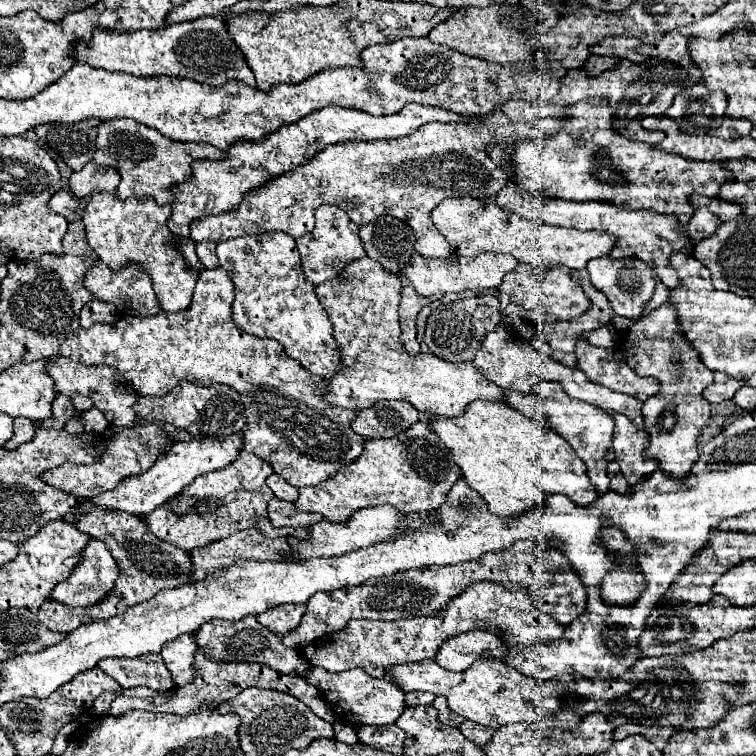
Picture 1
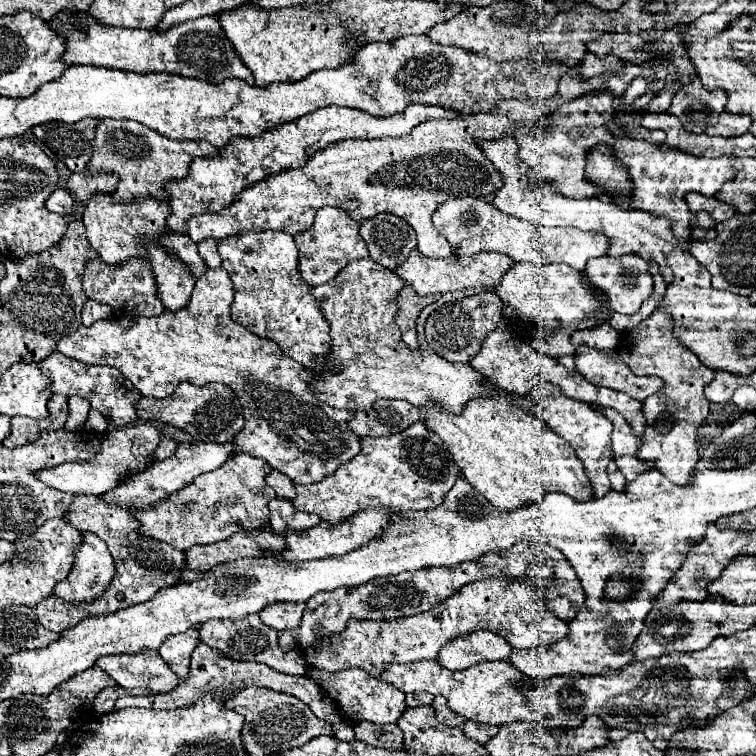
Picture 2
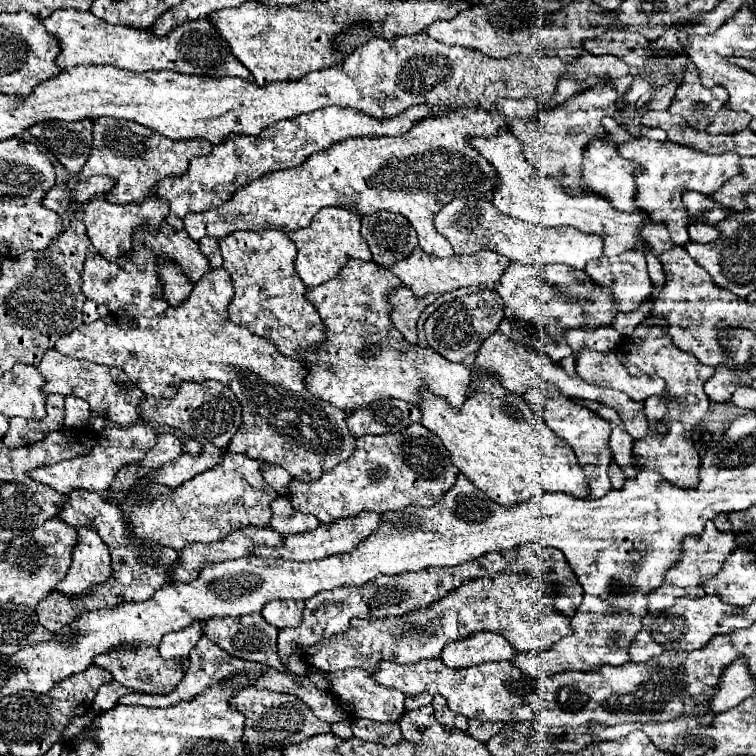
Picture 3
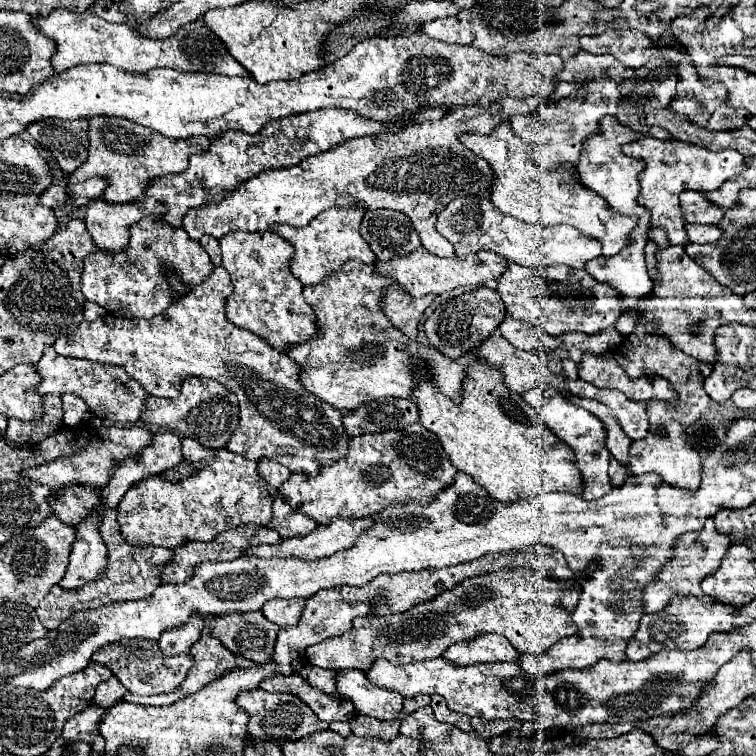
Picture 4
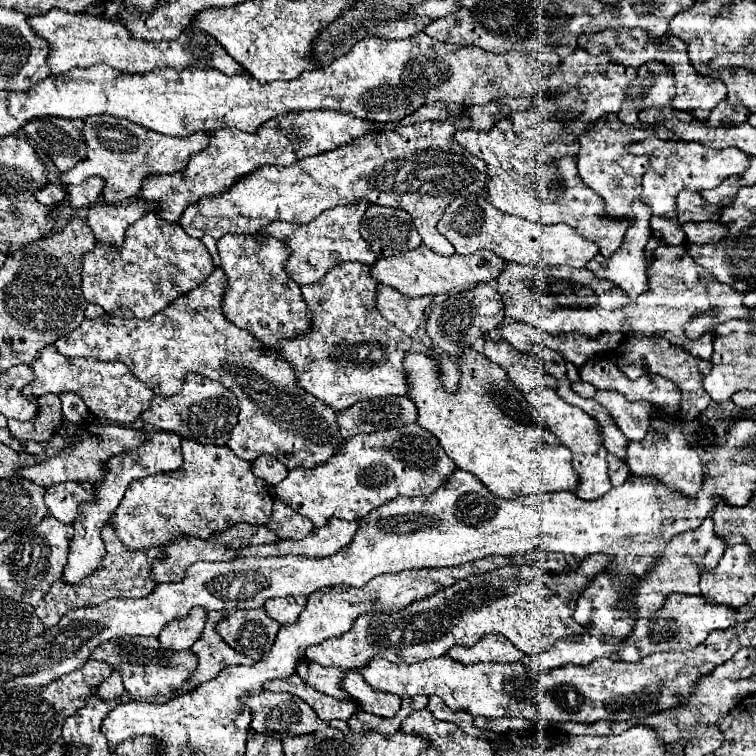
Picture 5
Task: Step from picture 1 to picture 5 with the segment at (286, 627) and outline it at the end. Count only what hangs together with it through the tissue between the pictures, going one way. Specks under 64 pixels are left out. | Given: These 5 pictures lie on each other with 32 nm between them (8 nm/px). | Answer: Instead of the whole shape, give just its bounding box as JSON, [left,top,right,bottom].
[266,596,306,624]

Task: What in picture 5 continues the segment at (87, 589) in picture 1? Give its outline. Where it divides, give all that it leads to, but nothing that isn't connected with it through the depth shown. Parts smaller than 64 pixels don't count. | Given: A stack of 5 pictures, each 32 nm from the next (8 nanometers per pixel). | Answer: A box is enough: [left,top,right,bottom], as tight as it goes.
[64,430,182,584]

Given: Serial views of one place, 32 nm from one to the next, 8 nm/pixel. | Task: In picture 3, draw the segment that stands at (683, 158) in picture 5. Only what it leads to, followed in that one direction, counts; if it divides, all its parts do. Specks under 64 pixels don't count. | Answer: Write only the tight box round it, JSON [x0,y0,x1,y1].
[620,138,740,246]

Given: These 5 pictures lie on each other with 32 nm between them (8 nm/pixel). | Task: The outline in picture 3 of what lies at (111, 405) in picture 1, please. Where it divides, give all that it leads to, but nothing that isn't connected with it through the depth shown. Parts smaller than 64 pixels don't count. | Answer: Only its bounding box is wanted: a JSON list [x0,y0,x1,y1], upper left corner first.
[40,348,144,426]

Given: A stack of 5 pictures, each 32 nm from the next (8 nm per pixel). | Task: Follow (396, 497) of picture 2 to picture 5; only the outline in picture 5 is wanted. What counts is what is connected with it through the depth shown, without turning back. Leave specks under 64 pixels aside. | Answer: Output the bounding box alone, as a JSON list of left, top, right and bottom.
[276,422,456,526]

